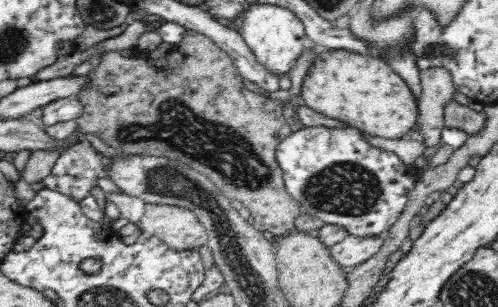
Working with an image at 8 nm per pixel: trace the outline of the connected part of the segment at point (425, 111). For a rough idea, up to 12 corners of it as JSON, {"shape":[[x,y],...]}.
{"shape":[[420,72],[420,135],[425,147],[441,141],[445,104],[456,93],[451,72]]}

